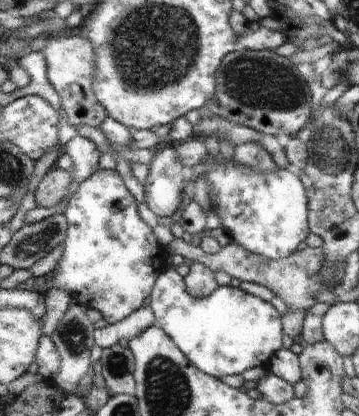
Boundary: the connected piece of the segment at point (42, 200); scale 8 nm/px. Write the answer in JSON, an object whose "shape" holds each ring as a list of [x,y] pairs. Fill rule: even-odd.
{"shape":[[[58,166],[52,167],[42,178],[35,194],[38,207],[48,208],[58,204],[70,194],[71,174]]]}

